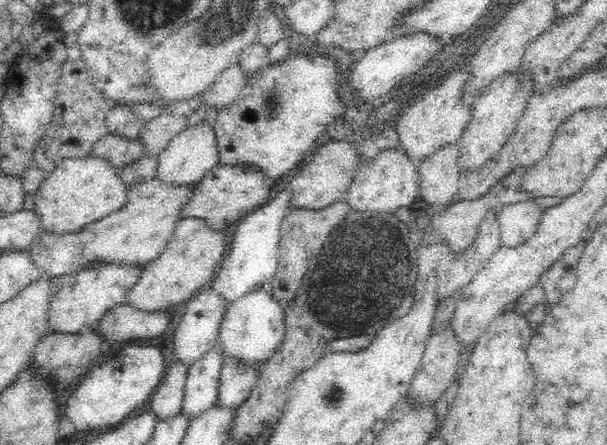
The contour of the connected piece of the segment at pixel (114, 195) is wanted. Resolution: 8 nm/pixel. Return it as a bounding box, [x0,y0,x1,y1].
[32,156,126,236]

